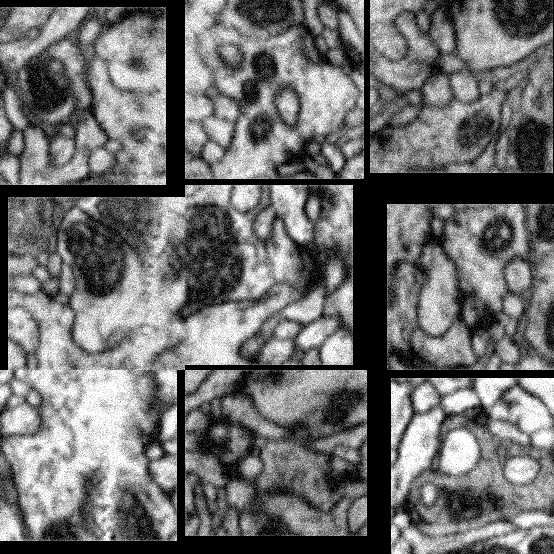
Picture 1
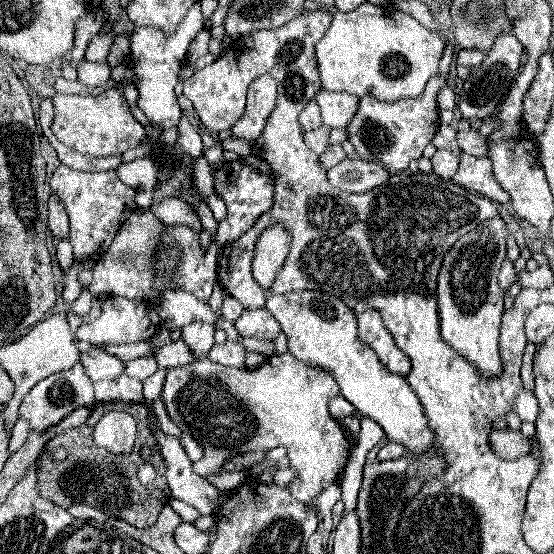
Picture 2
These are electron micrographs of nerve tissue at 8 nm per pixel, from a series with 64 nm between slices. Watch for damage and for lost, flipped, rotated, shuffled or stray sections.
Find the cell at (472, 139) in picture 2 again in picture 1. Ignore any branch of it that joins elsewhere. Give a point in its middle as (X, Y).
(61, 148)

